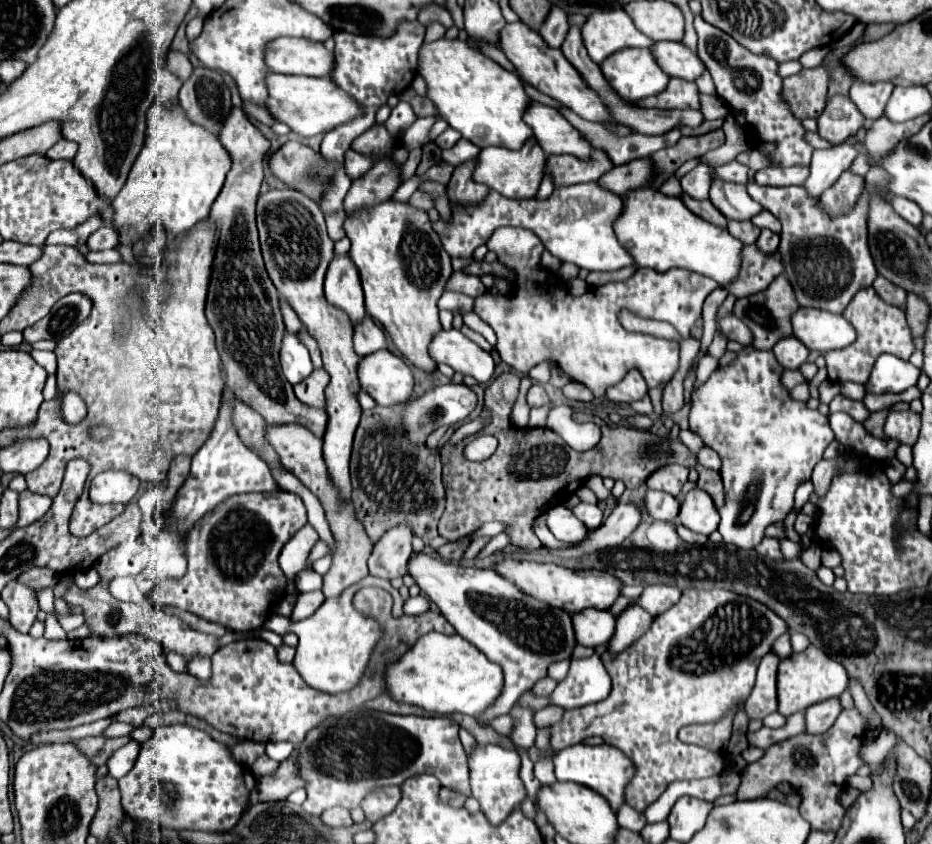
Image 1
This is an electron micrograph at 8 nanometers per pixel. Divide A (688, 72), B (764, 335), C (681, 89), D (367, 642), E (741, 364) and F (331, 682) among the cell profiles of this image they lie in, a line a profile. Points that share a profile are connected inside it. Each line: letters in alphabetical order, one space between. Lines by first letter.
A
B
C
D F
E

